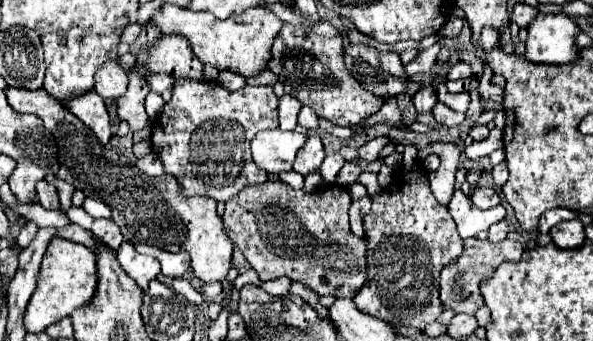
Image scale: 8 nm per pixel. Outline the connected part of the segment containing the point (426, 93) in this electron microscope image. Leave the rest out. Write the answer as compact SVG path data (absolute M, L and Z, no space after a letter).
M429 86L429 88L421 88L421 90L415 94L413 104L415 104L417 114L427 114L427 112L431 112L433 106L437 104L437 96L435 96L433 86Z

